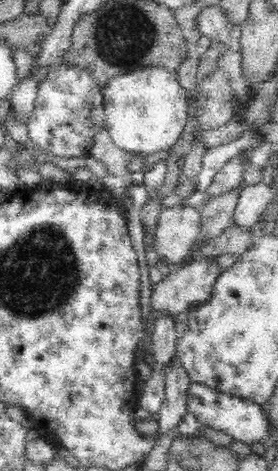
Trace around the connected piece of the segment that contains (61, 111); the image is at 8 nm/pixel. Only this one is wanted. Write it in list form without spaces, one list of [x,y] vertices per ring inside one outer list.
[[[60,65],[38,84],[34,108],[26,117],[30,145],[66,159],[89,156],[97,132],[103,126],[103,93],[82,69]]]

